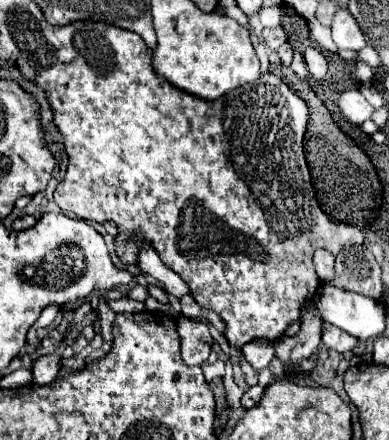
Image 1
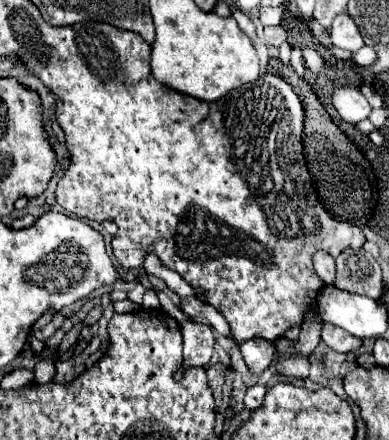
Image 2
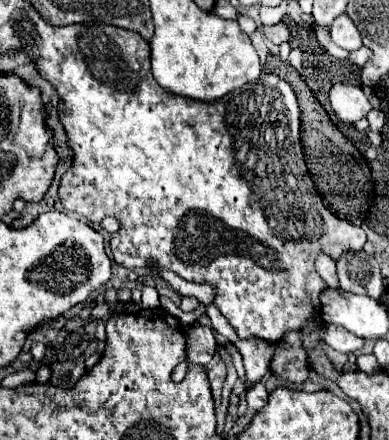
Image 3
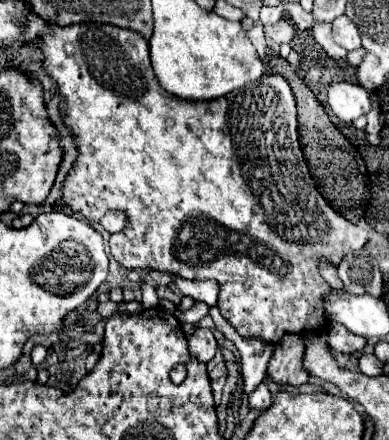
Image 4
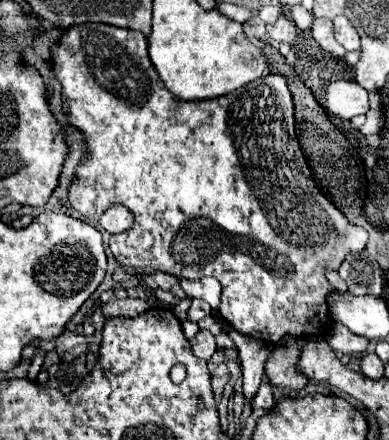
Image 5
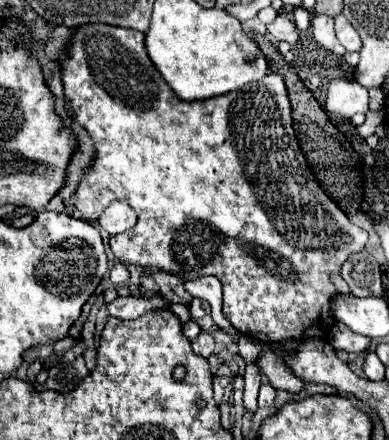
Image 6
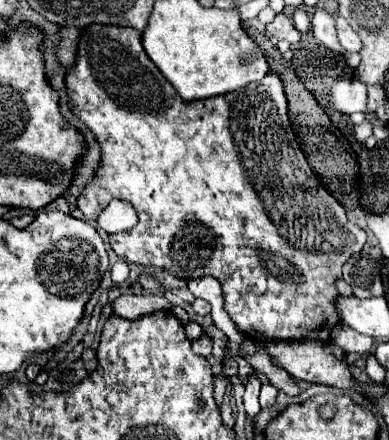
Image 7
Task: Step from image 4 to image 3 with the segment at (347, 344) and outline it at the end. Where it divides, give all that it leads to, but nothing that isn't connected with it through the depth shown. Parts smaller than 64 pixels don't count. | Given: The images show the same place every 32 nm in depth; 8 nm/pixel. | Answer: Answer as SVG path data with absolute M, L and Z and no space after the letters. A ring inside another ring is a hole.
M328 324L322 332L322 338L330 348L344 352L344 354L356 352L364 346L364 338L358 338L358 336L350 334L348 330L344 330L342 326L336 326L336 324Z

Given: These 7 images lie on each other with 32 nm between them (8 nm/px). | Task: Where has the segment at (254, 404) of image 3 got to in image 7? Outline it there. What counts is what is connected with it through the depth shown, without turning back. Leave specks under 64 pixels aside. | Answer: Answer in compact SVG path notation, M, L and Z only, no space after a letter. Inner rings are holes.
M264 384L264 386L260 388L260 406L262 406L262 408L272 406L272 404L276 402L276 394L278 394L278 390L276 390L272 384Z

